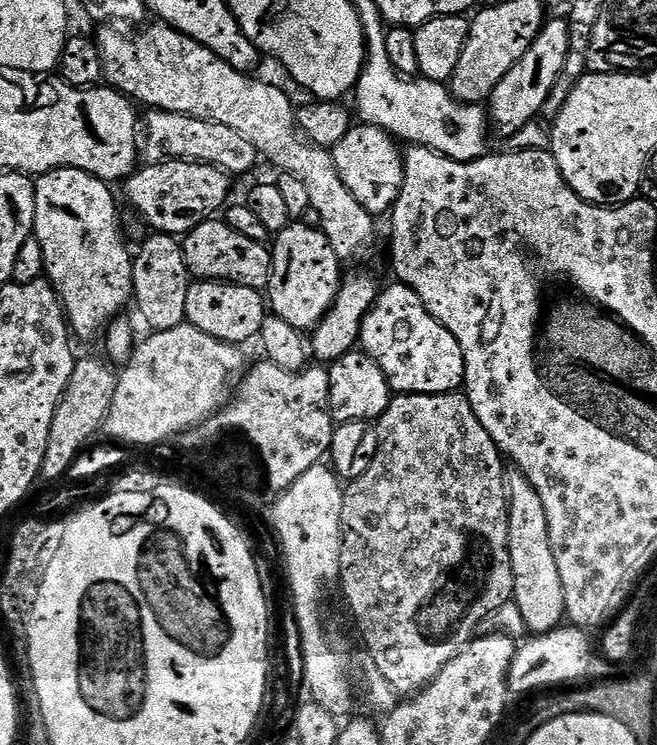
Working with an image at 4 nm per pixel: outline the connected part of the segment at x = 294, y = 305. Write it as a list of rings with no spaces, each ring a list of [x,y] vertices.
[[[292,222],[288,227],[283,228],[280,232],[275,233],[274,243],[271,245],[272,254],[272,273],[268,279],[266,289],[266,300],[270,305],[271,311],[278,318],[286,318],[290,326],[301,330],[311,330],[316,327],[321,316],[328,311],[335,300],[340,281],[342,279],[342,262],[334,254],[334,246],[324,237],[324,233],[319,227],[312,228],[308,222]]]

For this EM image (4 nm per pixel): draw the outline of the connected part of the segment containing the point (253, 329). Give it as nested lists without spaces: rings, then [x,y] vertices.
[[[196,280],[189,283],[185,321],[202,330],[202,334],[210,334],[210,338],[244,346],[247,340],[255,341],[259,337],[265,315],[265,297],[255,288],[225,284],[223,280]]]

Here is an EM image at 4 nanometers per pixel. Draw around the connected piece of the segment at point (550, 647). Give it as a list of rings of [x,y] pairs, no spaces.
[[[564,624],[551,631],[535,635],[530,641],[517,647],[515,658],[508,670],[508,688],[511,693],[522,694],[546,686],[564,682],[577,683],[590,668],[589,636],[583,629],[573,624]]]

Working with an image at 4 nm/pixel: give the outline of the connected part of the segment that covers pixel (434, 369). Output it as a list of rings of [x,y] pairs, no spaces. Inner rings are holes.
[[[392,282],[377,295],[376,303],[364,316],[358,344],[378,364],[393,393],[442,394],[455,392],[464,383],[464,359],[458,338],[428,313],[422,298],[405,284]]]

